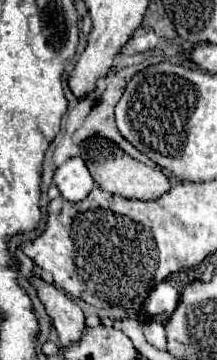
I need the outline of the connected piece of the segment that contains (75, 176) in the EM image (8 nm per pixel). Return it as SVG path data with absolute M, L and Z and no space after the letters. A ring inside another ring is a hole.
M72 157L60 165L54 173L54 183L68 201L82 201L94 187L94 179L82 157Z

